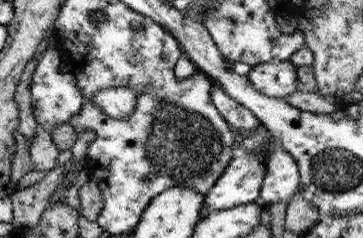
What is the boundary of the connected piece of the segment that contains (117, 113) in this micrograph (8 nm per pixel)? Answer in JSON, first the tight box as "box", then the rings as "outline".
{"box":[90,88,137,120],"outline":[[[132,88],[100,89],[90,96],[90,103],[98,105],[110,118],[122,120],[132,114],[137,99],[135,94]]]}

